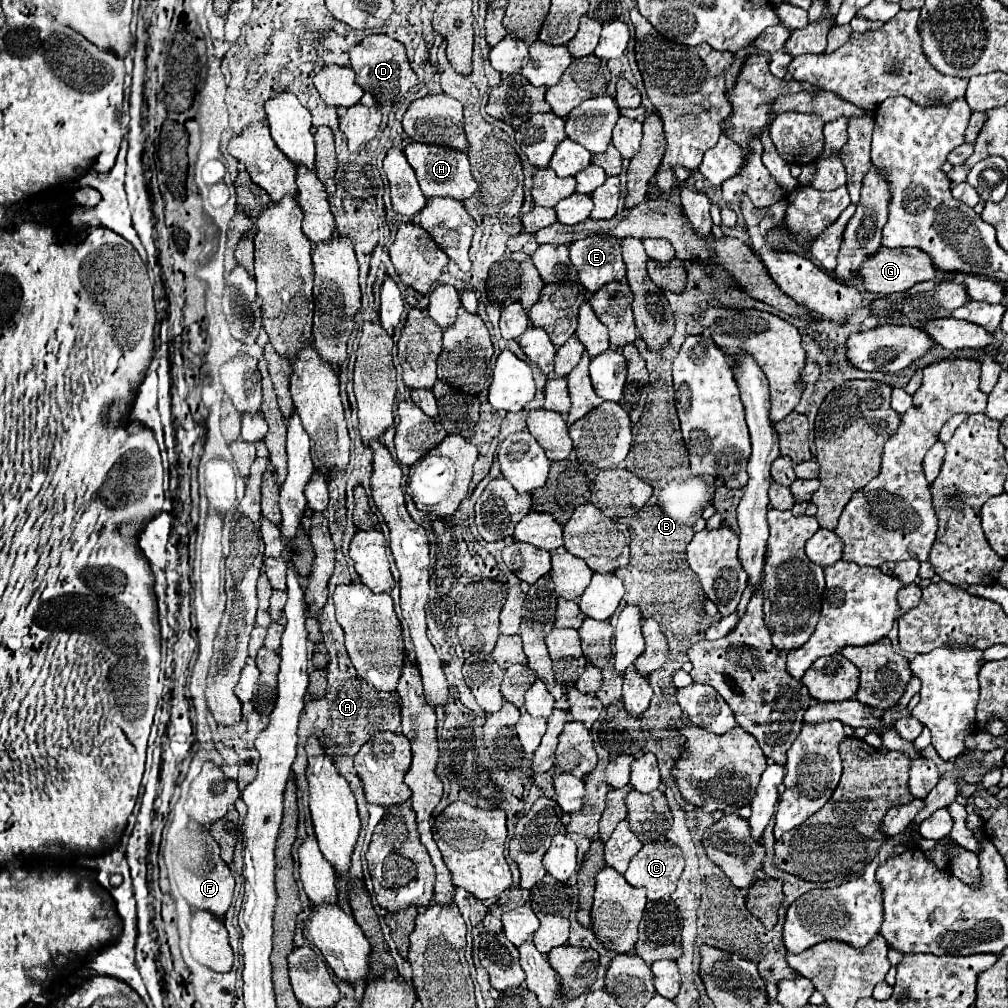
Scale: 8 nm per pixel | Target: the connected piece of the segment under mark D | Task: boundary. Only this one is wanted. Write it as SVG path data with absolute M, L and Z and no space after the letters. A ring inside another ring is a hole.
M369 35L361 43L357 43L351 51L351 67L357 75L357 83L363 91L371 93L377 105L391 105L397 103L411 87L417 85L417 75L409 67L403 43L391 39L389 35Z

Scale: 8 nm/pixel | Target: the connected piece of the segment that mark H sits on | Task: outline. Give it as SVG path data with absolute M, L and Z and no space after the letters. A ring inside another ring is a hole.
M409 143L405 147L405 155L409 165L417 173L417 181L425 197L453 197L457 201L465 201L467 187L469 187L469 195L479 187L469 171L467 155L459 149L441 147L441 145L425 145L425 143Z

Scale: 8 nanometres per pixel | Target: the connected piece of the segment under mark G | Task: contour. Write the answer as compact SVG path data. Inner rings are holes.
M879 247L875 255L867 257L859 269L857 275L863 279L863 287L869 293L879 293L879 295L893 295L893 293L903 293L907 289L911 289L913 285L921 283L921 281L931 281L931 279L953 279L955 275L943 275L943 273L935 273L935 267L931 263L931 259L927 259L927 255L923 255L923 251L919 249L887 249L887 247Z

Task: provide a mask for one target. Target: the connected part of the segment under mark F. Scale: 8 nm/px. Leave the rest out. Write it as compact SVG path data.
M193 819L185 827L177 827L175 823L169 827L169 835L165 837L165 853L171 861L171 867L177 869L177 887L187 903L195 909L205 909L223 917L231 905L233 897L233 875L229 867L223 863L219 855L219 845L211 837L207 825L199 825Z

